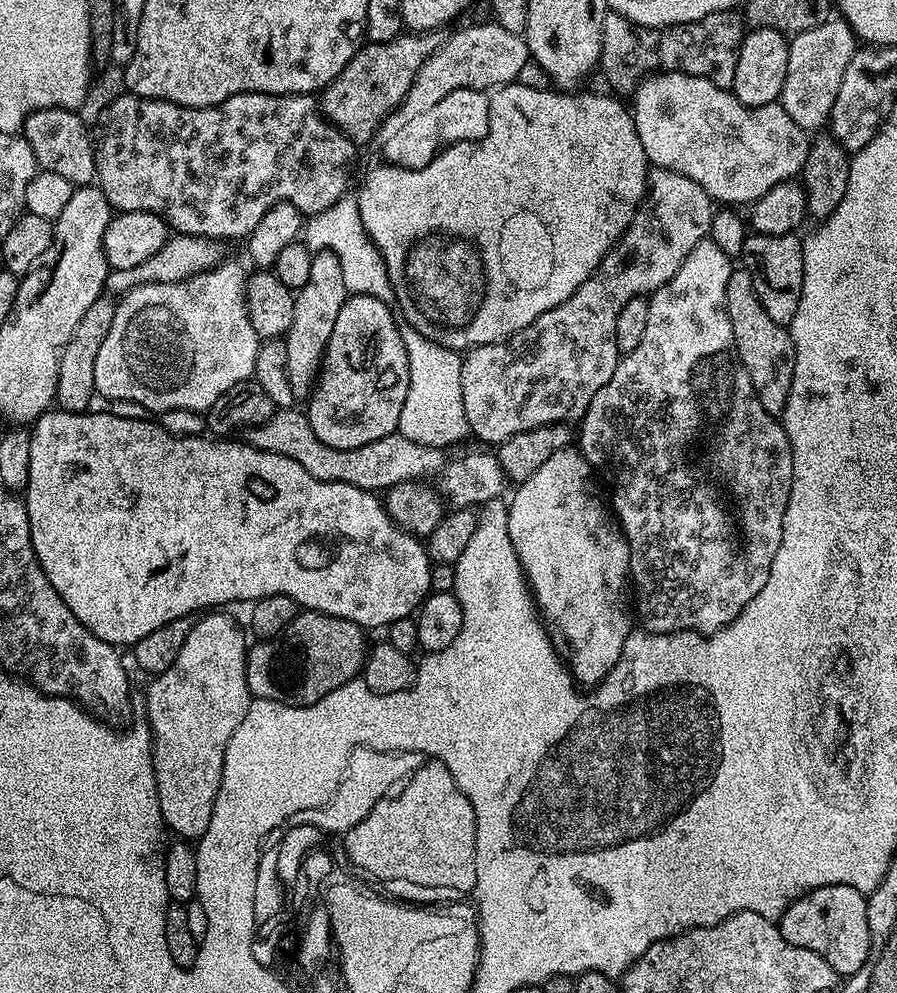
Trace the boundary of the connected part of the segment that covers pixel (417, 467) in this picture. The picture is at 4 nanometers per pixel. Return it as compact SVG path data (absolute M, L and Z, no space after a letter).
M293 406L276 410L268 421L249 427L246 432L247 443L270 454L294 458L294 462L298 462L302 470L310 470L310 474L314 474L314 478L322 482L342 482L373 494L398 482L428 478L424 476L435 477L446 464L445 449L419 444L401 436L399 431L391 432L386 438L378 438L378 442L366 442L366 446L357 448L326 446L326 442L322 442L322 438L314 434L307 415L301 409L299 412L298 408Z

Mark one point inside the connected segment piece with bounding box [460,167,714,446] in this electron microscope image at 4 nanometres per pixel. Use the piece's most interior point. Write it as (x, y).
(547, 373)

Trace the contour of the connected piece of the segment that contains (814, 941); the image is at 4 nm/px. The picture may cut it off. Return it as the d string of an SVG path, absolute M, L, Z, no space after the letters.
M839 882L834 886L813 888L799 900L789 903L778 921L778 927L786 942L799 948L814 950L826 962L830 962L832 969L841 977L853 976L866 962L870 954L870 922L868 921L868 896L858 891L854 886L842 886Z

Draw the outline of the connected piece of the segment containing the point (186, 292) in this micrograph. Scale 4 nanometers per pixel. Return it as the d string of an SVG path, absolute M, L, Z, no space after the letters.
M220 262L215 267L199 272L180 283L138 285L137 288L130 289L122 296L116 306L114 322L110 322L110 334L106 334L106 338L102 338L102 342L98 346L98 358L94 358L94 386L99 395L104 395L109 402L129 400L142 406L145 413L148 414L159 414L170 410L194 410L205 413L222 394L226 394L226 390L230 390L230 386L238 386L238 382L253 379L262 340L256 335L254 326L248 317L246 272L243 272L236 264L226 263Z

